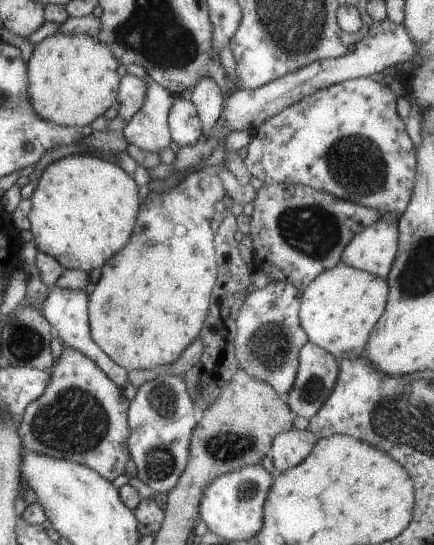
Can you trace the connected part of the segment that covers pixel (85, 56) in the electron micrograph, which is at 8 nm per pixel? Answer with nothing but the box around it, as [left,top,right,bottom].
[26,32,120,127]

